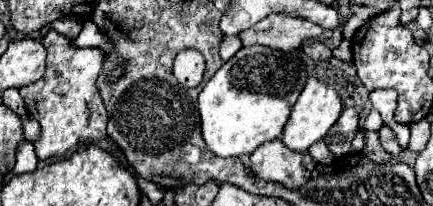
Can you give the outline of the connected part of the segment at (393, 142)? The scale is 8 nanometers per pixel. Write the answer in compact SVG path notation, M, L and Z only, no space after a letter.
M381 126L379 136L381 136L383 148L385 148L389 154L393 154L393 156L399 156L399 154L401 154L401 146L397 144L397 138L395 138L395 134L393 134L393 130L391 130L389 126Z

